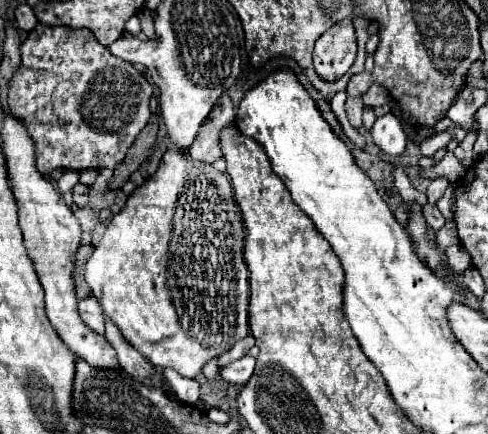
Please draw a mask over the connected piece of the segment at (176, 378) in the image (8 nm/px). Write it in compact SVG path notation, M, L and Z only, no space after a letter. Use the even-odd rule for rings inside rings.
M166 367L164 369L164 379L170 383L170 387L174 389L176 399L184 401L184 403L196 403L198 401L198 389L200 385L194 379L182 377L180 373L176 373L174 369Z

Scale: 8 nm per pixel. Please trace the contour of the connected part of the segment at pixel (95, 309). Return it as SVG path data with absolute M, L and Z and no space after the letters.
M88 295L84 299L78 301L78 313L80 319L96 333L104 333L104 315L102 315L102 307L96 301L96 297Z

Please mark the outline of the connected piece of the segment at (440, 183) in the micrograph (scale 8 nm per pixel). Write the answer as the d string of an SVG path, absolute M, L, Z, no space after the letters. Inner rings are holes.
M436 177L436 179L430 183L428 191L426 191L428 203L430 203L430 205L436 205L436 201L444 195L444 191L446 191L448 185L450 185L450 179L448 179L448 177Z

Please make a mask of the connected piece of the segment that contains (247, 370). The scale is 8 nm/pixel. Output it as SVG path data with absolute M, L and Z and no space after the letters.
M246 355L238 361L232 361L230 365L226 365L226 369L220 369L218 375L222 381L226 383L232 383L232 385L244 385L250 377L252 377L252 371L254 371L254 357Z

